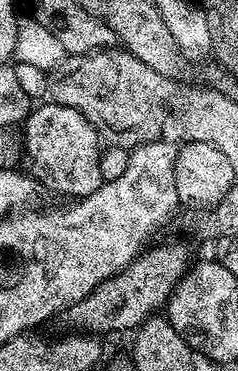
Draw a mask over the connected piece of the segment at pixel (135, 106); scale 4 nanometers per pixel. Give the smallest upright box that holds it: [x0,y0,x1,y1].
[49,49,172,144]

